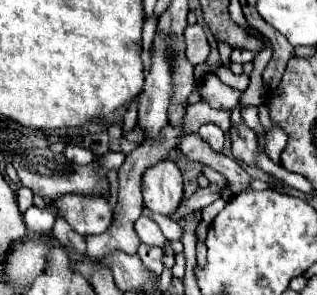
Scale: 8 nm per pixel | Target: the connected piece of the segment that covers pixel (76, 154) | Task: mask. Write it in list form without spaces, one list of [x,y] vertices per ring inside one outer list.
[[[66,145],[64,149],[64,155],[76,163],[90,163],[92,161],[92,151],[86,149],[86,147],[80,147],[80,145]]]

